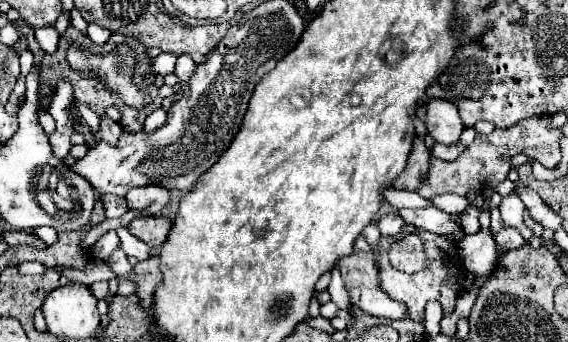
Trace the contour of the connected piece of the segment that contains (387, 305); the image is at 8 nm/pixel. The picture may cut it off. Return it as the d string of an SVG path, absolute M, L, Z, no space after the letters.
M359 236L359 238L355 240L353 252L351 252L349 256L343 256L337 266L339 266L339 270L341 270L345 288L347 288L347 292L349 292L349 302L351 302L351 306L357 306L357 308L361 308L363 312L367 312L367 314L371 314L371 316L383 316L383 318L387 318L387 320L405 320L405 318L409 318L407 304L391 300L391 298L383 292L383 288L379 286L379 276L377 276L379 272L377 272L377 268L375 268L375 264L373 264L373 252L371 252L371 248L369 248L369 244L367 244L367 240L365 240L363 236Z

